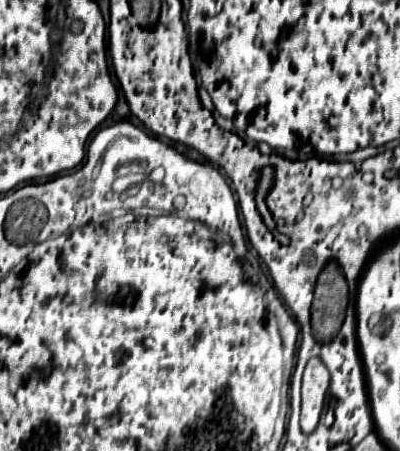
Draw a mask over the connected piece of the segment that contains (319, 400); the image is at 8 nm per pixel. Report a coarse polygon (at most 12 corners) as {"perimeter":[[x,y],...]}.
{"perimeter":[[312,358],[302,378],[300,428],[318,426],[330,386],[328,368]]}

